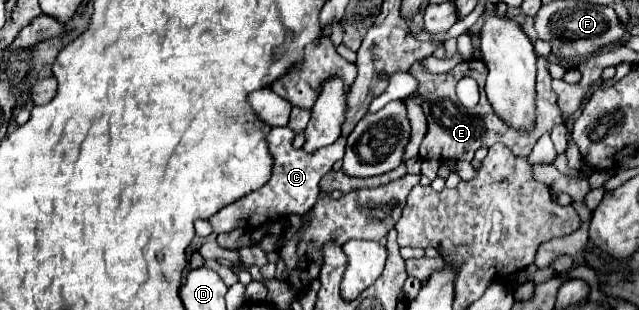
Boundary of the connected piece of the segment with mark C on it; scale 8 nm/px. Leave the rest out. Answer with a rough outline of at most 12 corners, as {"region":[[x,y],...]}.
{"region":[[289,126],[271,128],[275,160],[261,190],[225,206],[215,234],[309,212],[345,138],[307,154]]}

